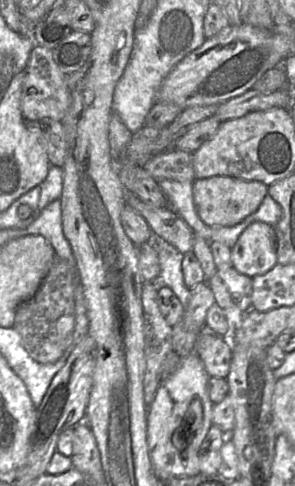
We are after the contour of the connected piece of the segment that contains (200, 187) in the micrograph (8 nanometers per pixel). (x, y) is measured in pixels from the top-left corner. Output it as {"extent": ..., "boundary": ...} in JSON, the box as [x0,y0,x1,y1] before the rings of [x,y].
{"extent":[193,176,268,226],"boundary":[[[212,176],[193,181],[193,199],[197,214],[209,226],[233,226],[255,212],[268,194],[268,186],[260,181],[246,181],[228,176]]]}

